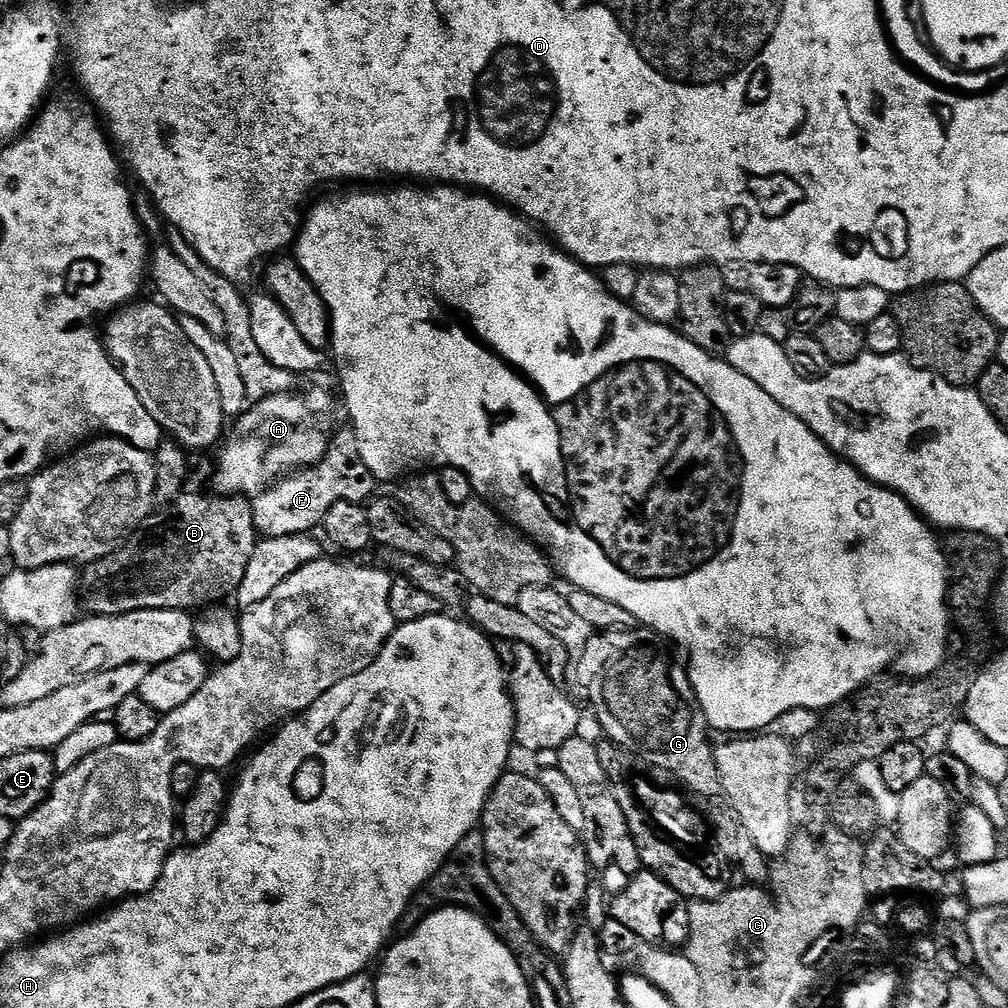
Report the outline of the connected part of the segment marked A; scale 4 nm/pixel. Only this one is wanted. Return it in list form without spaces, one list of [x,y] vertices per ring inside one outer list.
[[[324,388],[299,392],[267,396],[265,400],[255,401],[243,414],[235,417],[233,424],[236,425],[233,428],[231,425],[219,449],[220,465],[216,468],[217,489],[215,488],[217,493],[228,498],[255,498],[285,474],[310,468],[324,457],[338,428],[337,397],[332,397]]]

